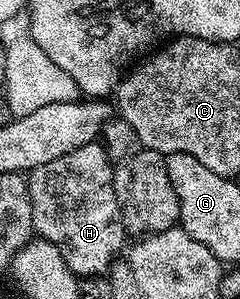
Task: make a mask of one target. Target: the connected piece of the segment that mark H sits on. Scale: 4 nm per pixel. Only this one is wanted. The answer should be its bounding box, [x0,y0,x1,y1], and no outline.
[27,143,127,279]

